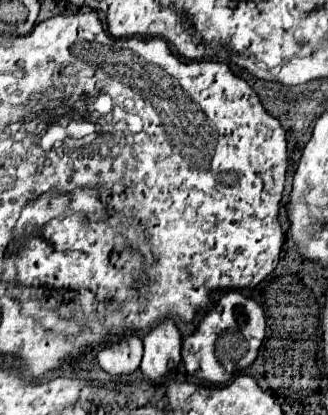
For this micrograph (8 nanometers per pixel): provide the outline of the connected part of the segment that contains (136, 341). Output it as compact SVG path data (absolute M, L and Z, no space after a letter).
M136 333L126 335L110 345L98 349L98 363L100 367L110 373L112 377L132 375L140 367L142 359L142 341Z

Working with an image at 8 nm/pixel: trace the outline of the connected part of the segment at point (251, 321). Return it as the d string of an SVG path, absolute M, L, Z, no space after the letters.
M222 291L222 295L218 295L218 299L208 307L198 327L192 333L182 335L182 361L188 375L210 383L230 381L240 363L248 367L256 359L264 341L264 329L264 309L256 299L242 295L240 291Z

